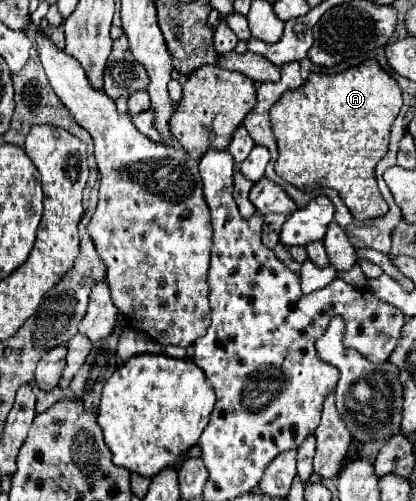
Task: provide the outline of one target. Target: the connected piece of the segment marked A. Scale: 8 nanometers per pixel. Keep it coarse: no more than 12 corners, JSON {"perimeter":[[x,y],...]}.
{"perimeter":[[376,60],[310,74],[270,110],[276,174],[388,206],[374,168],[400,86]]}

